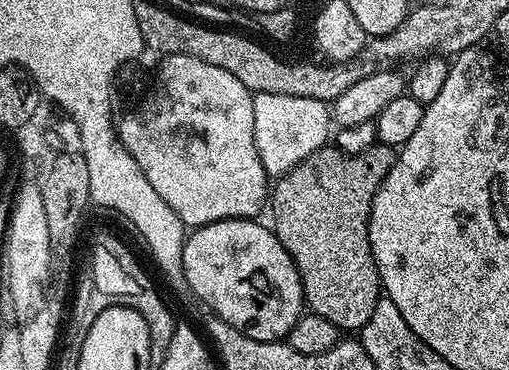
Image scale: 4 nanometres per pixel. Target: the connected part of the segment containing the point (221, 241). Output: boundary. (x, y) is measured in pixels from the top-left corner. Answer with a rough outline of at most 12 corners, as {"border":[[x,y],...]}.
{"border":[[254,218],[191,229],[182,267],[205,309],[285,339],[302,281]]}

